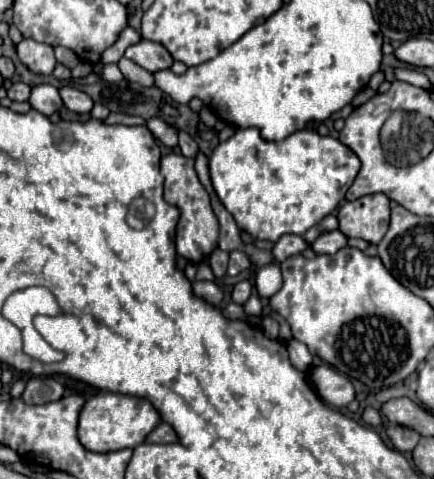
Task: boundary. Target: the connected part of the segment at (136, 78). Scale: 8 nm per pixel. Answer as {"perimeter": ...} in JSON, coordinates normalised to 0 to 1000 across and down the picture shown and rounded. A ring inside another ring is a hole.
{"perimeter":[[[276,121],[272,142],[276,142],[276,150],[286,154],[286,163],[300,167],[300,171],[313,171],[313,175],[327,175],[327,180],[350,180],[350,175],[355,175],[350,154],[336,150],[332,142],[323,142],[318,134],[309,134],[309,129],[295,125],[295,121]]]}

